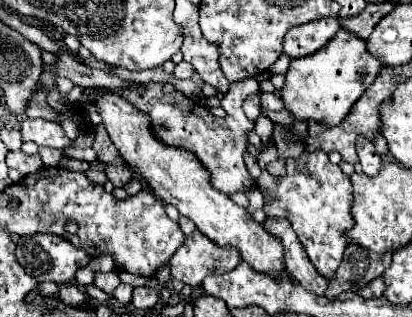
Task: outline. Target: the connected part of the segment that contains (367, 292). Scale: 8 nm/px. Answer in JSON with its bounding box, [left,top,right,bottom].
[359,278,385,298]

